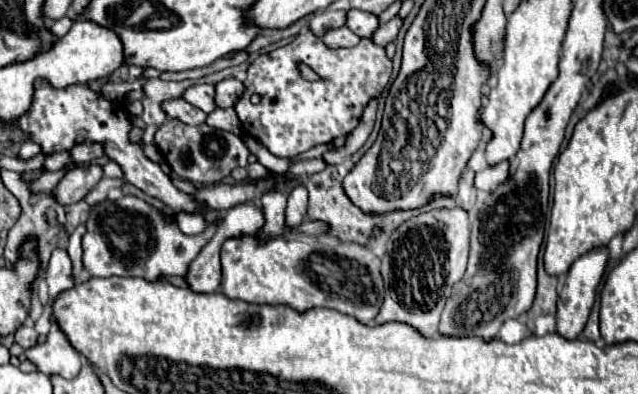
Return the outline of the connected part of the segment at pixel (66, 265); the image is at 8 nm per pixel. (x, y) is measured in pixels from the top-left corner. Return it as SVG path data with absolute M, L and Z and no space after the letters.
M58 248L54 250L54 254L50 256L50 262L46 266L46 274L44 274L48 288L50 288L50 302L64 290L74 286L74 276L72 276L72 262L66 250Z

